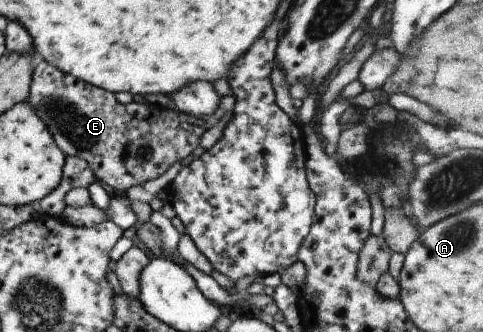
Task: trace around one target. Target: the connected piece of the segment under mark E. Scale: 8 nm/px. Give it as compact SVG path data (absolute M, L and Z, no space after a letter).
M42 60L32 70L25 101L41 118L61 153L84 159L95 181L105 183L113 191L125 191L159 177L173 162L189 155L198 146L203 131L218 122L235 103L231 94L221 96L210 114L193 117L177 109L134 100L120 104L113 94L75 79Z

